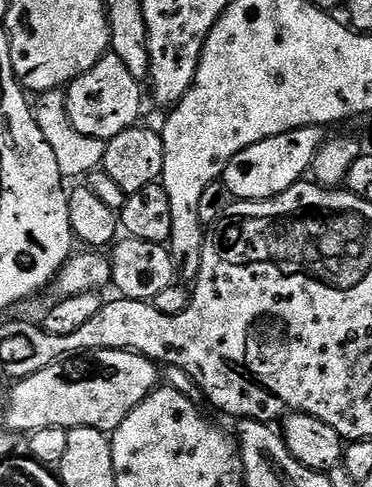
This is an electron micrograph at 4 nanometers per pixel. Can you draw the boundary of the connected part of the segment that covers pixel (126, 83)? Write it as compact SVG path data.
M111 51L105 53L103 59L90 67L90 71L75 77L72 84L67 86L64 102L70 123L74 123L74 131L105 143L114 139L114 135L122 135L122 131L141 120L140 89L141 82L130 75L130 70L122 63L122 59L118 59L118 55Z

